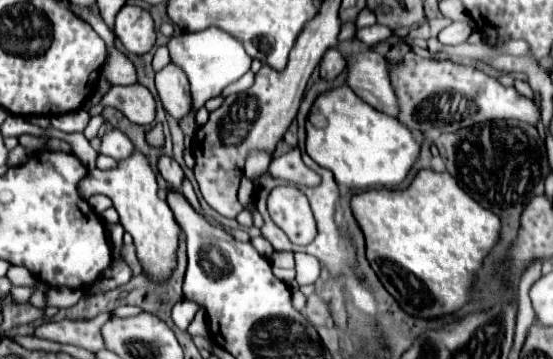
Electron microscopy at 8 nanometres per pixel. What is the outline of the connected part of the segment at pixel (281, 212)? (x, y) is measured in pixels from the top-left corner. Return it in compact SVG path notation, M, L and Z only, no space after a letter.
M281 185L270 192L267 209L274 223L297 245L308 245L315 237L315 219L307 197L293 185Z

